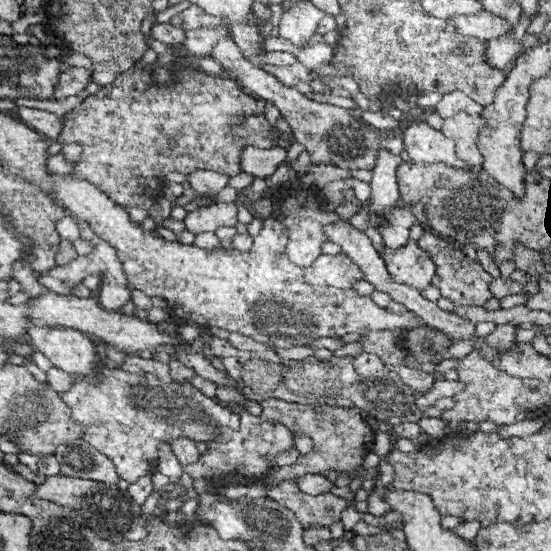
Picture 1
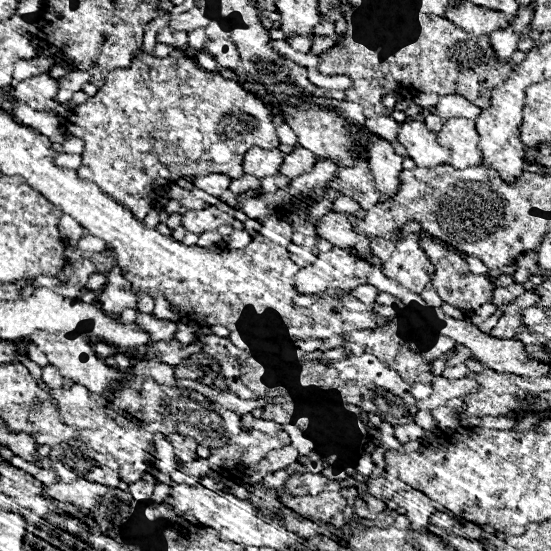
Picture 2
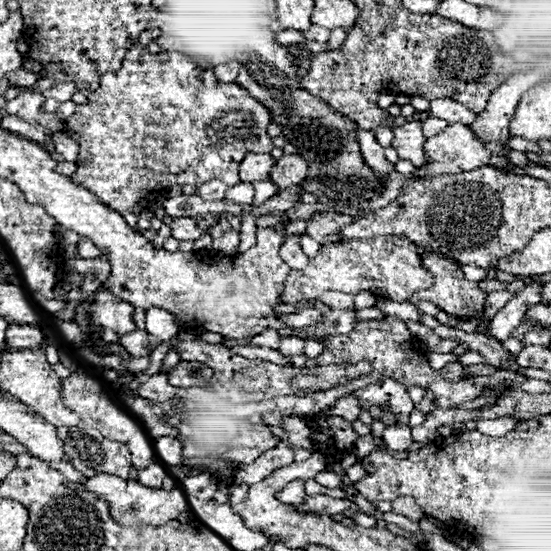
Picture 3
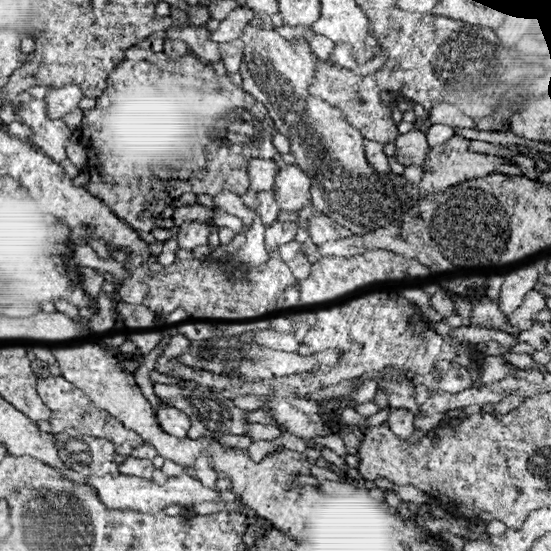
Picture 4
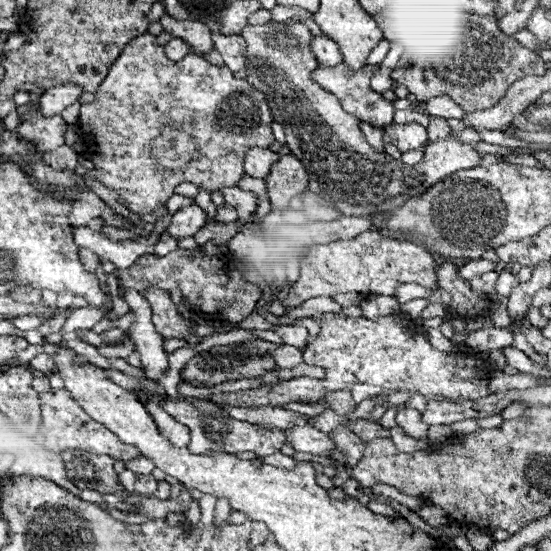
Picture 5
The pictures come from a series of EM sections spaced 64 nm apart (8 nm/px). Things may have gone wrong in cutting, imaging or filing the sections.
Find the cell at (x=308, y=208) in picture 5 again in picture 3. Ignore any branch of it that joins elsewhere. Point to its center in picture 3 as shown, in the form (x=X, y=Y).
(x=323, y=226)

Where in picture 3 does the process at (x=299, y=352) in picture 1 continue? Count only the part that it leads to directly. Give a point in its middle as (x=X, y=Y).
(x=271, y=339)

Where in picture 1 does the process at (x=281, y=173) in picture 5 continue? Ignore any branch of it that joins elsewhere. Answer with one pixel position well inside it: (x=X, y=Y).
(x=300, y=166)

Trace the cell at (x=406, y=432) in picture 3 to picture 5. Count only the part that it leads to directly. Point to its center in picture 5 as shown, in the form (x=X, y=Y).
(x=405, y=444)

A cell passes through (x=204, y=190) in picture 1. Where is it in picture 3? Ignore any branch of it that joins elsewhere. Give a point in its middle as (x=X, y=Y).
(x=215, y=190)

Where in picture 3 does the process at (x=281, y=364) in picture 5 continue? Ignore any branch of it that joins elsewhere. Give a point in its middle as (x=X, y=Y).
(x=252, y=352)

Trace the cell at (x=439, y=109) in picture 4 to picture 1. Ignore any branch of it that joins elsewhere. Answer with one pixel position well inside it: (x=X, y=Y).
(x=455, y=103)

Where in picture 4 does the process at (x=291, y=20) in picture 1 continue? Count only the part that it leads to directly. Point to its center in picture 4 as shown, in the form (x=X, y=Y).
(x=301, y=7)

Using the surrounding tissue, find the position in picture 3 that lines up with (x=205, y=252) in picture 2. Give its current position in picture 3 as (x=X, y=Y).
(x=196, y=259)

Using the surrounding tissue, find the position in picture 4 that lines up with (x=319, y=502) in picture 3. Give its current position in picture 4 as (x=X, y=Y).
(x=324, y=488)

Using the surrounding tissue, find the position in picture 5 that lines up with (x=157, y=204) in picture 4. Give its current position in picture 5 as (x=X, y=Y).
(x=155, y=191)

